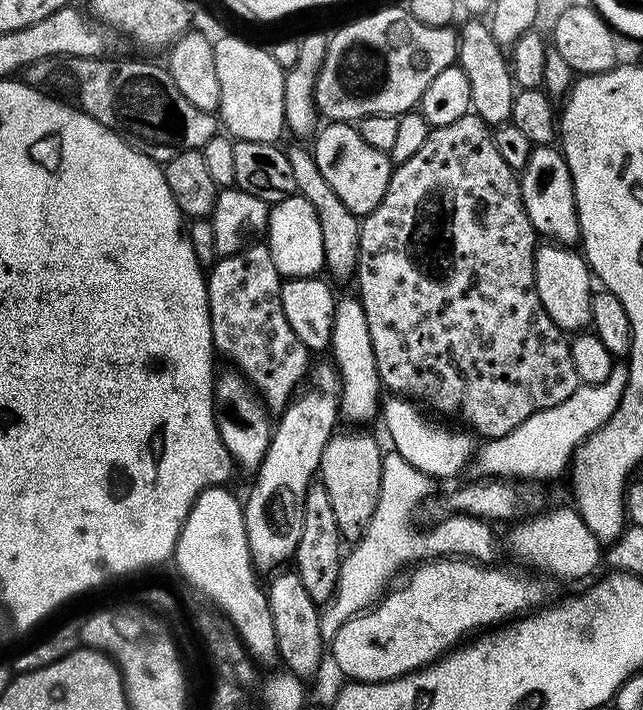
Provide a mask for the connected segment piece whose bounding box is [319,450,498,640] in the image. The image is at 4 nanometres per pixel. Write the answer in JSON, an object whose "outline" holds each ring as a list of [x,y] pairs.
{"outline":[[[394,450],[387,451],[382,457],[381,460],[383,462],[382,466],[382,483],[379,487],[379,496],[378,496],[378,505],[374,508],[374,515],[370,518],[370,524],[367,527],[363,534],[363,538],[360,541],[357,541],[351,548],[353,548],[352,552],[348,555],[348,553],[341,559],[340,563],[340,570],[339,570],[339,578],[338,582],[336,583],[335,594],[332,596],[327,604],[321,607],[319,611],[319,630],[320,635],[323,639],[330,640],[335,635],[337,630],[339,630],[346,621],[352,620],[353,617],[360,614],[361,611],[367,611],[369,608],[373,607],[384,595],[387,591],[387,588],[391,585],[390,580],[404,567],[407,569],[412,565],[417,563],[425,563],[429,560],[434,559],[443,559],[448,557],[454,558],[463,558],[463,559],[470,559],[477,563],[491,563],[491,560],[496,554],[496,548],[498,546],[498,542],[496,540],[496,536],[491,528],[493,528],[487,521],[477,517],[471,516],[469,514],[464,513],[451,513],[448,514],[448,517],[442,519],[440,522],[436,523],[430,530],[422,530],[418,528],[414,524],[414,514],[416,510],[419,508],[420,504],[429,496],[432,490],[432,484],[434,484],[433,479],[426,475],[424,472],[418,470],[416,467],[410,465],[410,462],[406,462],[404,458],[400,454],[398,454]]]}

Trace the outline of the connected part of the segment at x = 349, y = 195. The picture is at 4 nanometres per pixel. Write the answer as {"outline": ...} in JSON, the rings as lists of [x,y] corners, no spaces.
{"outline":[[[348,122],[325,123],[315,133],[315,140],[316,145],[311,145],[310,151],[318,162],[318,170],[322,170],[322,178],[326,178],[326,182],[330,182],[334,194],[338,194],[338,198],[342,198],[342,202],[346,202],[346,206],[356,217],[363,218],[366,214],[370,214],[370,210],[374,210],[374,206],[378,206],[378,202],[382,202],[382,194],[386,194],[386,186],[392,177],[394,165],[389,153],[374,150],[374,146],[366,143],[360,131]]]}

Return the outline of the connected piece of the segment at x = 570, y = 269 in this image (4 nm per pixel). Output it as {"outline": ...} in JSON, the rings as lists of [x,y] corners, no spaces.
{"outline":[[[555,242],[541,243],[536,249],[536,289],[546,314],[550,314],[550,318],[565,333],[576,334],[591,325],[594,277],[579,251]]]}

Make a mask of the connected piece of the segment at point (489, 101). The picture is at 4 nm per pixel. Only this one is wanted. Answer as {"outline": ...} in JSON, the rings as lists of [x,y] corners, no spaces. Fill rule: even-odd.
{"outline":[[[470,18],[468,20],[470,20],[470,21],[468,21],[463,26],[463,28],[461,26],[461,28],[459,29],[459,32],[458,32],[457,63],[458,63],[458,66],[463,70],[463,72],[466,74],[467,78],[470,81],[470,94],[471,94],[471,102],[472,102],[471,109],[473,110],[473,113],[475,115],[480,116],[489,125],[489,127],[496,128],[496,127],[499,127],[501,124],[507,123],[509,121],[510,109],[513,106],[513,98],[516,93],[516,84],[512,78],[511,67],[510,67],[509,61],[507,60],[505,53],[504,53],[504,56],[502,54],[502,52],[504,52],[503,47],[497,43],[496,39],[493,38],[491,27],[485,21],[484,21],[484,23],[478,21],[478,20],[481,20],[478,18]]]}

